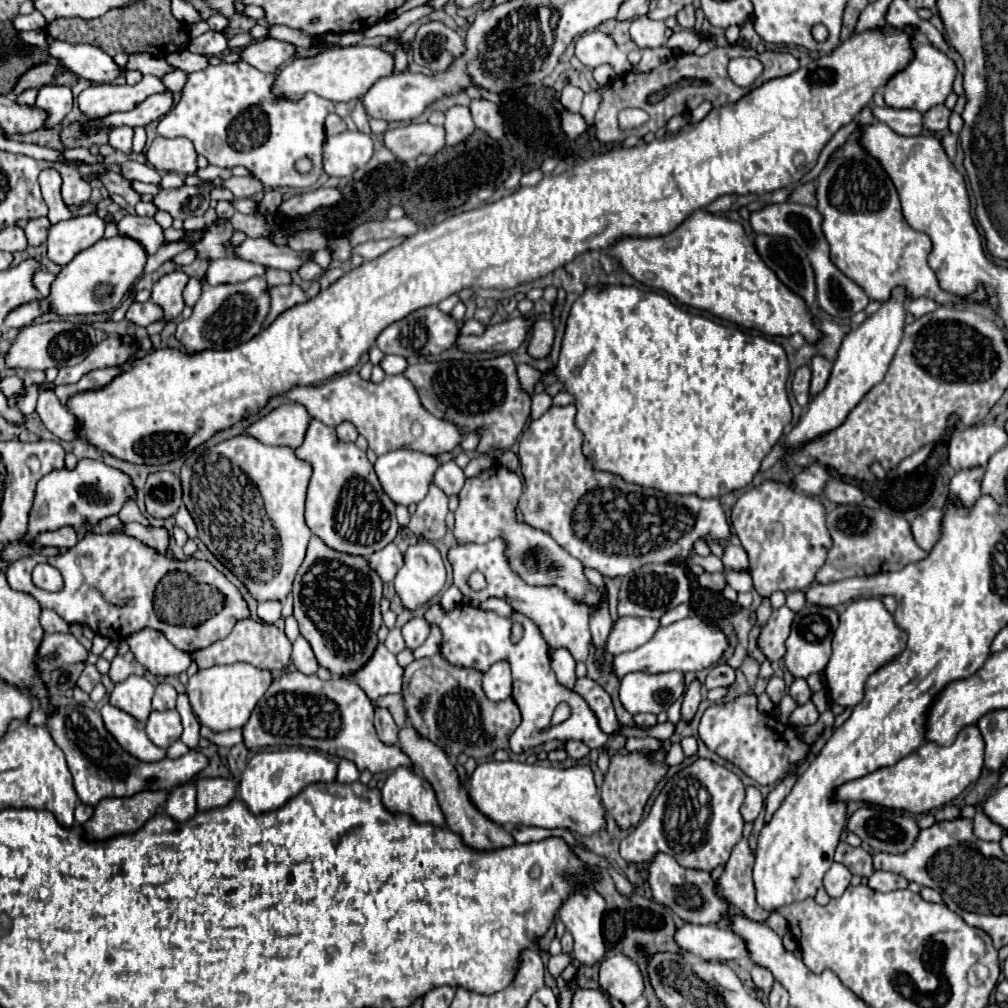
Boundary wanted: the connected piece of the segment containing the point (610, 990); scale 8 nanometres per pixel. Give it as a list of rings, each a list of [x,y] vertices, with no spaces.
[[[613,954],[601,960],[599,986],[613,1002],[629,1004],[643,994],[643,976],[633,960],[623,954]]]

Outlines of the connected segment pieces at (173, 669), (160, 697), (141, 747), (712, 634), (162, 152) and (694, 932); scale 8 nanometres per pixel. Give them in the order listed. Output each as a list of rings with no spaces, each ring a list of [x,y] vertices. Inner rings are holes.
[[[151,628],[135,632],[127,638],[127,644],[137,662],[153,676],[179,676],[191,664],[187,652],[177,650],[169,640],[165,640],[165,636],[161,636],[161,632],[153,632]]]
[[[161,682],[155,690],[155,696],[153,696],[153,710],[169,710],[169,708],[175,708],[175,700],[177,700],[177,692],[171,684],[165,684]]]
[[[103,704],[101,718],[109,734],[125,748],[131,756],[139,758],[141,762],[157,762],[165,758],[165,750],[157,748],[145,734],[145,728],[139,720],[133,720],[127,712],[113,708],[111,704]]]
[[[693,614],[693,616],[687,616],[679,622],[669,624],[665,628],[659,628],[657,634],[653,636],[653,640],[645,642],[643,646],[615,656],[613,670],[619,678],[623,678],[629,672],[637,672],[637,670],[643,670],[649,674],[671,672],[671,670],[699,672],[699,670],[705,670],[705,668],[717,664],[727,648],[729,648],[727,636],[717,626],[713,626],[709,620]]]
[[[157,136],[145,156],[157,170],[175,172],[183,176],[195,174],[197,170],[197,152],[193,144],[189,144],[189,140],[185,138]]]
[[[685,924],[675,932],[675,942],[681,950],[691,952],[709,962],[725,962],[747,956],[745,942],[727,928]]]

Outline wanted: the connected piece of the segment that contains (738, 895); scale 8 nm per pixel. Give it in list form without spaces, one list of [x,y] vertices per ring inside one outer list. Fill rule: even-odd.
[[[753,823],[744,825],[743,837],[733,848],[723,874],[717,878],[715,890],[723,900],[739,908],[747,918],[765,922],[771,916],[771,912],[761,908],[755,902],[755,888],[753,888],[753,878],[751,878],[755,858],[753,858],[753,852],[749,850],[748,837],[752,830]]]

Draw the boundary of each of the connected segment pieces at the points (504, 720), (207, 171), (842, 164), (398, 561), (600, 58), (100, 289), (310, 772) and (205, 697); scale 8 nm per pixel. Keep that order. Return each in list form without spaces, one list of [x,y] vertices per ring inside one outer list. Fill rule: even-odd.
[[[441,654],[431,658],[413,660],[403,674],[403,702],[407,710],[407,722],[417,734],[433,744],[437,744],[447,756],[455,758],[459,752],[467,752],[475,760],[485,760],[495,754],[495,750],[503,748],[510,754],[510,759],[525,762],[529,751],[522,754],[513,754],[509,750],[509,736],[517,722],[521,722],[521,714],[513,698],[501,704],[489,704],[485,700],[481,688],[481,672],[471,668],[453,668]],[[419,700],[425,702],[425,712],[417,710]]]
[[[207,166],[207,168],[199,168],[197,170],[199,178],[229,178],[229,176],[249,176],[249,172],[245,172],[245,168],[235,168],[235,170],[221,170],[217,166]]]
[[[851,134],[849,140],[833,152],[825,170],[819,174],[817,210],[823,214],[821,226],[831,246],[833,264],[857,282],[869,300],[887,302],[899,286],[909,292],[909,300],[921,296],[937,304],[981,304],[987,300],[983,286],[977,286],[977,290],[965,298],[939,288],[937,276],[927,264],[931,240],[905,222],[891,178],[881,164],[859,146],[857,134]]]
[[[387,544],[383,550],[369,556],[369,566],[379,574],[379,578],[387,584],[393,582],[397,570],[403,564],[403,554],[395,544]]]
[[[599,30],[585,32],[583,36],[577,38],[575,56],[589,68],[597,68],[599,64],[611,64],[619,76],[623,76],[625,72],[631,72],[633,68],[625,52],[621,52],[615,46],[615,42]]]
[[[113,236],[101,238],[89,252],[81,252],[73,264],[67,264],[53,282],[53,292],[47,298],[49,308],[61,316],[77,316],[77,314],[97,314],[109,312],[117,308],[121,298],[129,292],[129,288],[143,274],[147,262],[145,248],[129,238],[129,236]]]
[[[301,748],[264,749],[247,762],[247,768],[243,770],[239,782],[239,796],[253,814],[261,814],[281,808],[287,800],[291,800],[297,792],[301,792],[309,784],[335,782],[335,778],[337,778],[337,762],[327,758],[324,753]]]
[[[247,662],[223,664],[223,666],[211,666],[207,670],[199,670],[195,676],[191,676],[187,684],[187,696],[203,726],[207,726],[213,732],[227,732],[241,728],[249,720],[253,708],[263,698],[271,682],[273,678],[269,670],[257,668]]]

